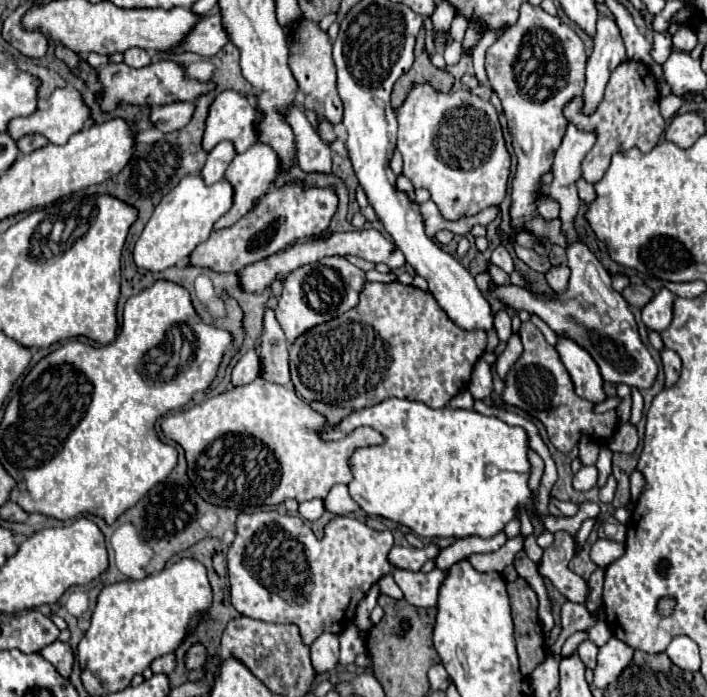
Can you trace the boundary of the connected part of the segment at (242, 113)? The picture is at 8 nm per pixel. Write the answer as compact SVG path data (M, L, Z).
M222 91L208 107L202 149L210 151L220 141L232 141L236 153L250 149L258 137L254 131L256 109L236 91Z

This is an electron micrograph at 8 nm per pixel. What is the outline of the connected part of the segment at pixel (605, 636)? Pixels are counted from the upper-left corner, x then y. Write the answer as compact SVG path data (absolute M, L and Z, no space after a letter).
M598 619L598 623L588 631L588 635L590 635L590 641L600 647L600 645L604 645L604 643L612 637L612 631L608 629L606 621L600 621L600 619Z

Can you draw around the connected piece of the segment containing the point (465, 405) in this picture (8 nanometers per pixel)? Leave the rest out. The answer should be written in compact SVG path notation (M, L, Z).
M464 389L464 391L460 391L448 405L454 407L454 409L470 409L472 403L474 403L474 397L470 395L468 389Z

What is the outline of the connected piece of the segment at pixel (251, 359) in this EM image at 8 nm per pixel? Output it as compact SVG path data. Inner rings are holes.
M254 349L246 351L232 369L232 385L252 383L260 375L260 359Z

